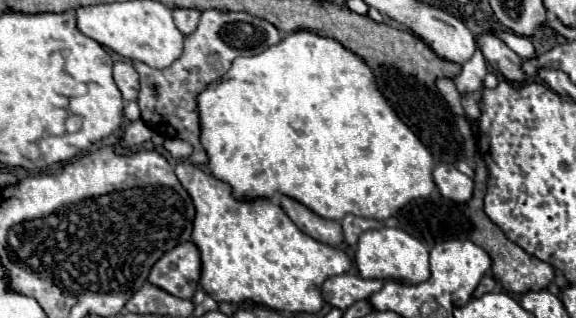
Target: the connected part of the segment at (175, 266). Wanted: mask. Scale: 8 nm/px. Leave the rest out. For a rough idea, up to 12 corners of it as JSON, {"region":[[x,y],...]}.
{"region":[[191,241],[167,251],[147,281],[191,299],[201,273]]}

